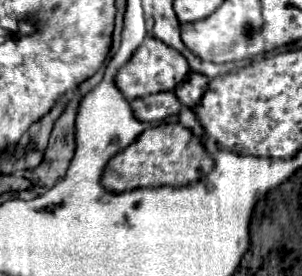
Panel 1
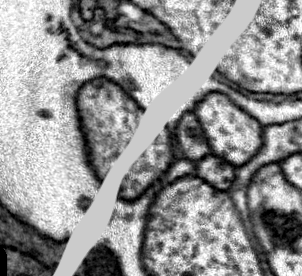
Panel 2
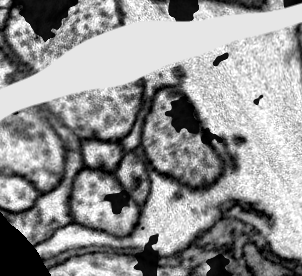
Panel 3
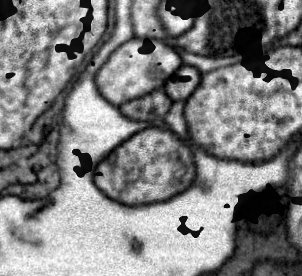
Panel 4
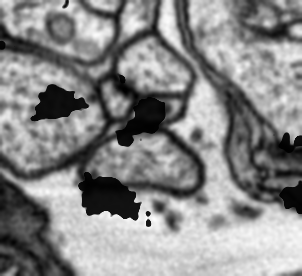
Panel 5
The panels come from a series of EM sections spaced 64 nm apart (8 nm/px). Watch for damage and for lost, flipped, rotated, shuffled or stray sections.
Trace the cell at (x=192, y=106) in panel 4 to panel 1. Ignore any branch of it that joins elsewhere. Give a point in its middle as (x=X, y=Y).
(x=268, y=114)

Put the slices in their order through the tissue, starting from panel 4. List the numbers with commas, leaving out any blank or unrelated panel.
4, 2, 3, 1, 5

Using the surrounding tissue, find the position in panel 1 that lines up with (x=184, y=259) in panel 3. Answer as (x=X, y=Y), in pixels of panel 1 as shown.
(x=65, y=113)

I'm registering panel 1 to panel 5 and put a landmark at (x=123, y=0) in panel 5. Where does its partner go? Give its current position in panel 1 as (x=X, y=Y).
(x=175, y=6)

